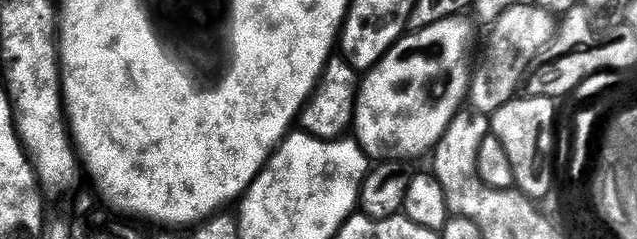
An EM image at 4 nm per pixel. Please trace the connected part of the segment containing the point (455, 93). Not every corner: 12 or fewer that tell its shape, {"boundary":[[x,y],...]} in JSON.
{"boundary":[[474,22],[406,32],[353,124],[381,163],[432,154],[470,92]]}

